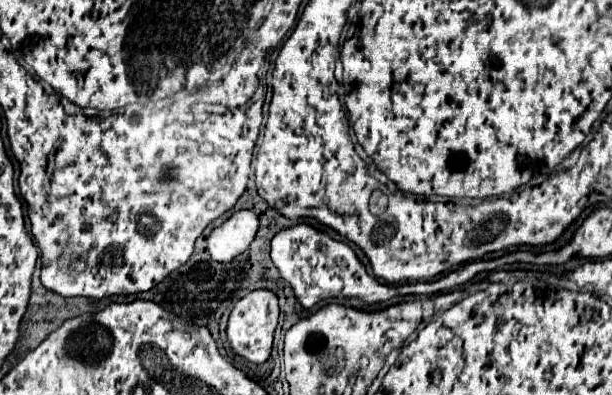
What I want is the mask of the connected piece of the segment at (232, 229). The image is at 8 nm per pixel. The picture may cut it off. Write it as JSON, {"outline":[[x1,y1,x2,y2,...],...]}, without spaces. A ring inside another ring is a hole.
{"outline":[[235,211,225,223,215,227,207,237,207,251,215,261,227,263,241,255,253,241,259,227,259,219,253,211]]}

